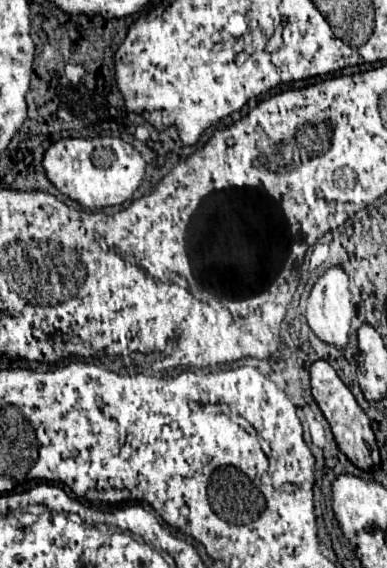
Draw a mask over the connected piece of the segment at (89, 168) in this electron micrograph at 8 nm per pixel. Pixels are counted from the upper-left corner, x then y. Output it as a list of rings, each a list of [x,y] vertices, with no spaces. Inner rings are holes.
[[[117,137],[95,139],[59,139],[51,143],[43,155],[43,169],[47,179],[69,199],[87,209],[101,209],[121,205],[131,199],[145,175],[145,161],[139,151]]]

